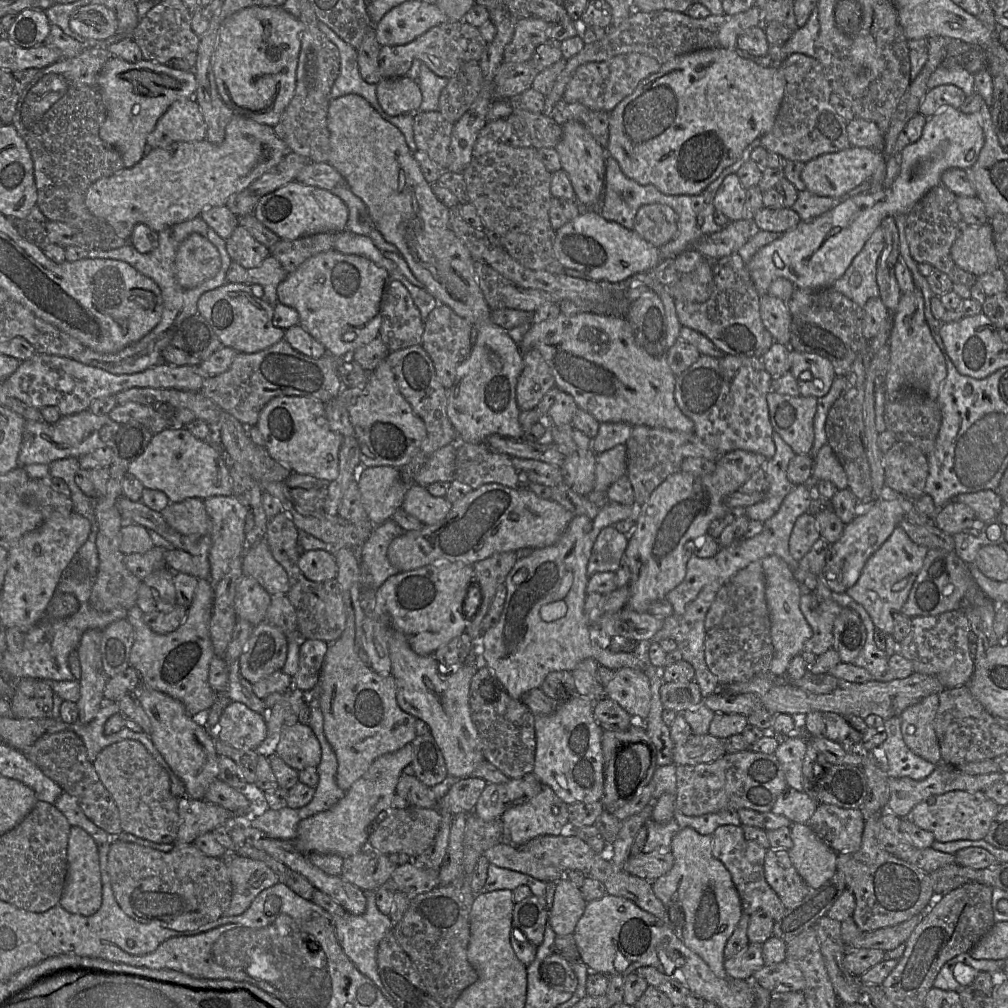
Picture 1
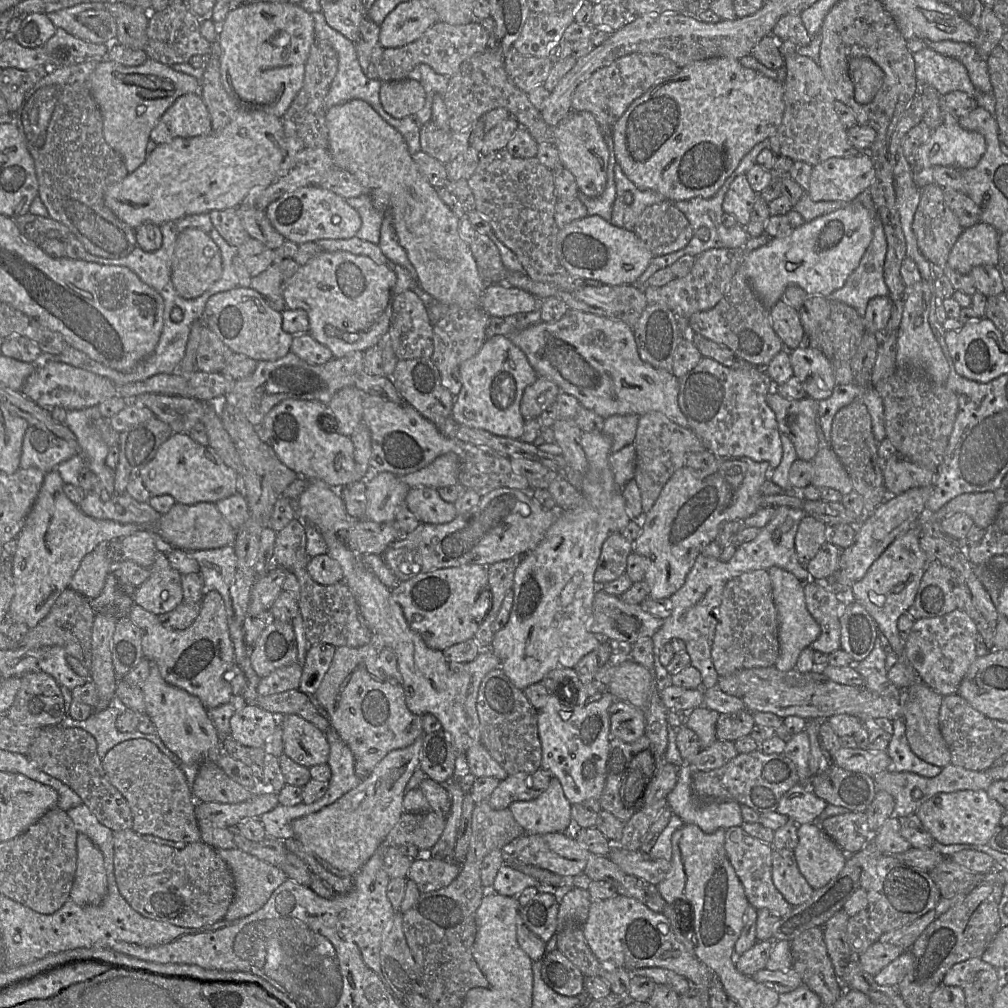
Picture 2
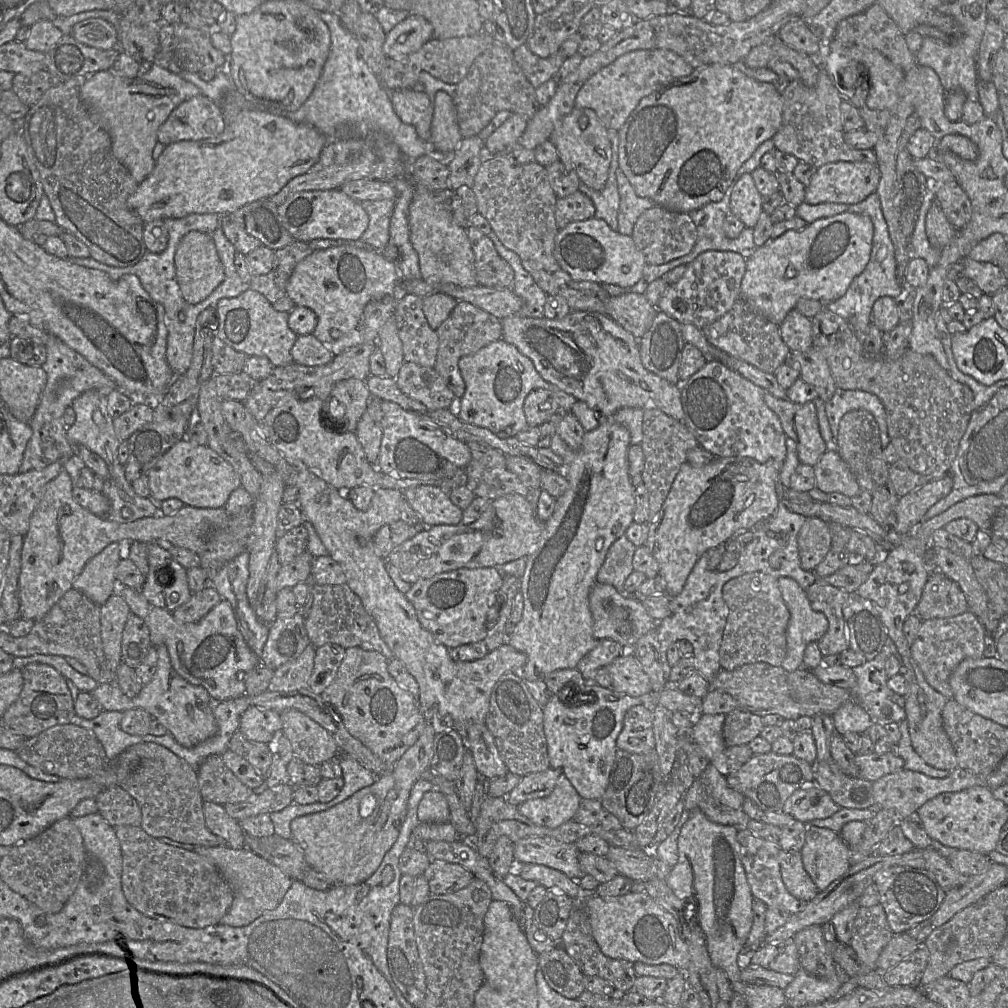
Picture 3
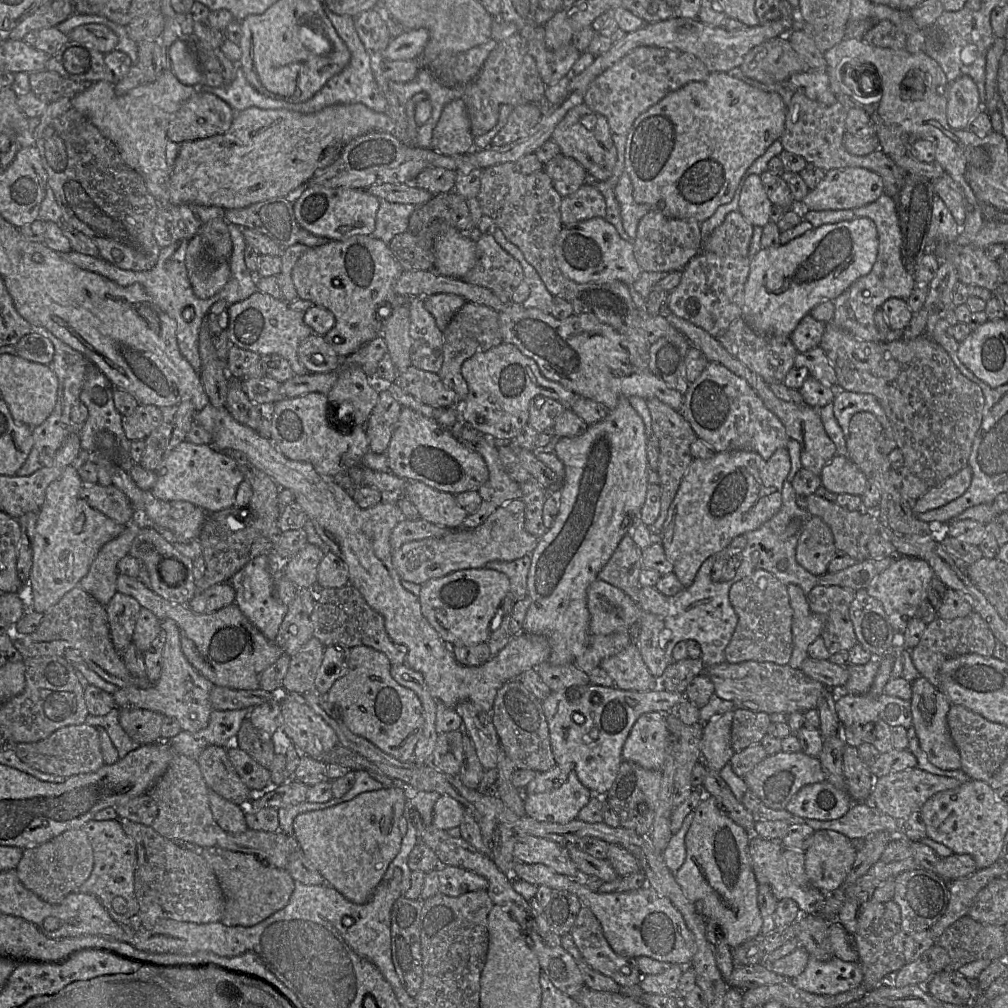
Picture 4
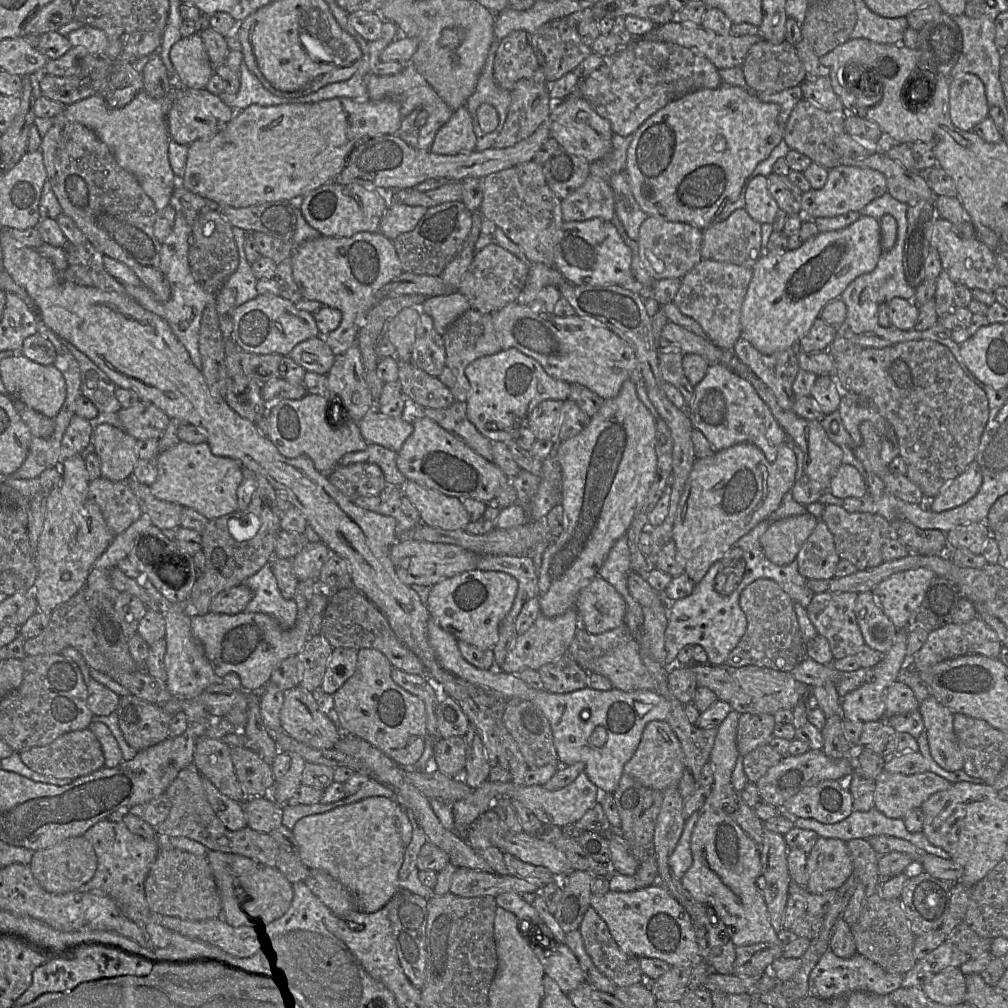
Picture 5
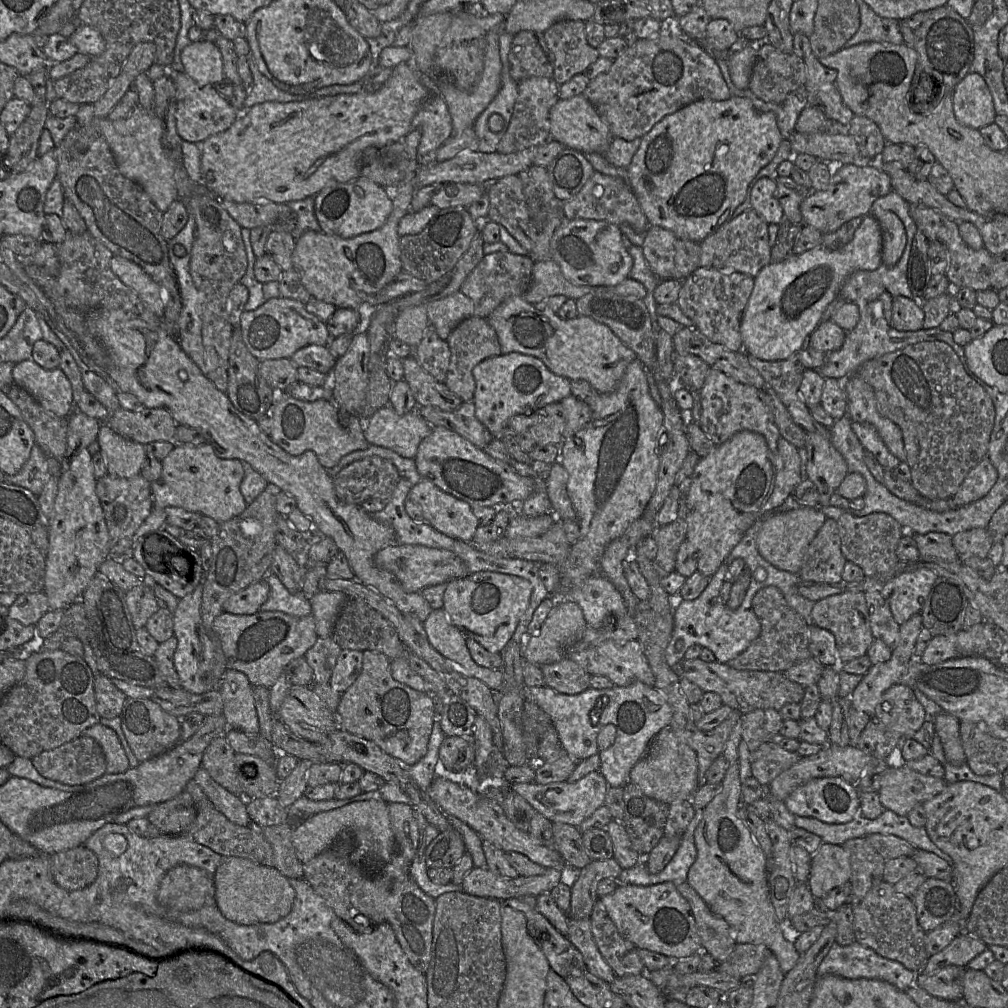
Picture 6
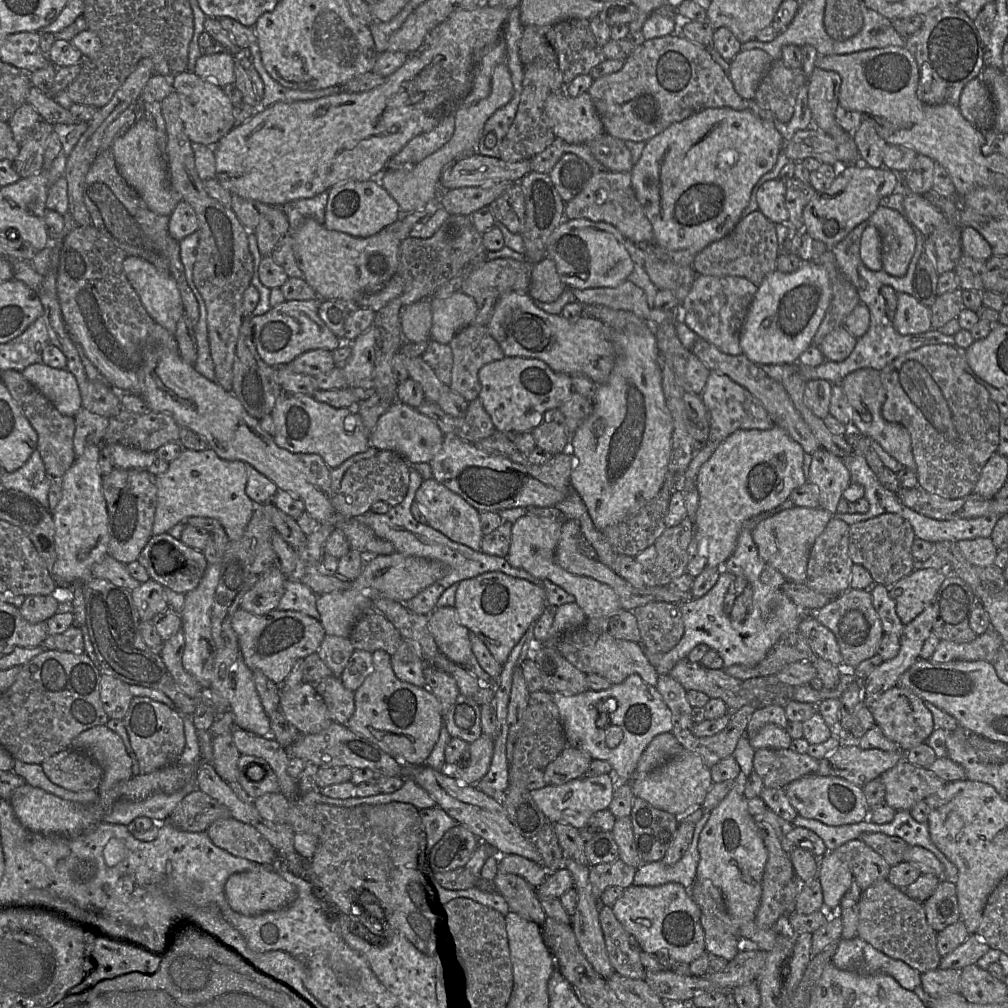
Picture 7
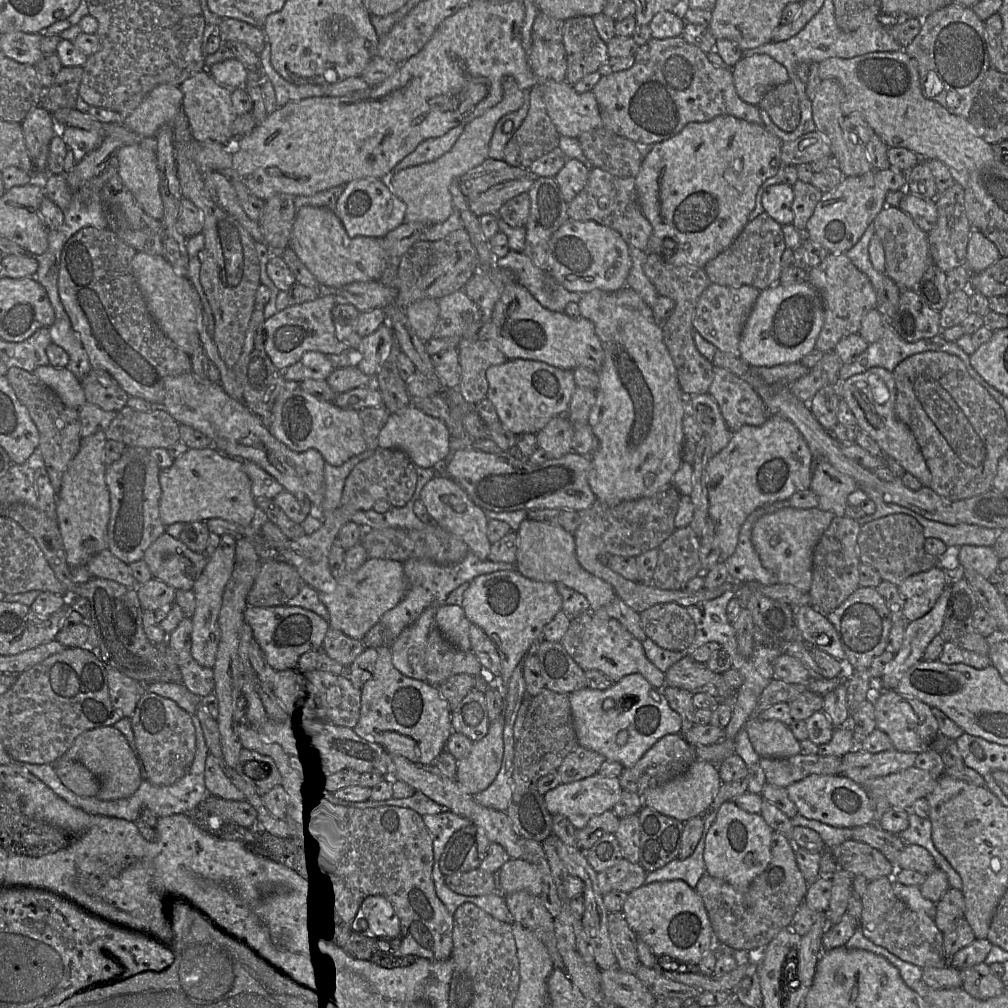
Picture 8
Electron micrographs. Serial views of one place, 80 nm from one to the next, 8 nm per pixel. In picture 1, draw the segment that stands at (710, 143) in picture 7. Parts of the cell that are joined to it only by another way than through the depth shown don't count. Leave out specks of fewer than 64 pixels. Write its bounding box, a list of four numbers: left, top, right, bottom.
[607,49,786,195]

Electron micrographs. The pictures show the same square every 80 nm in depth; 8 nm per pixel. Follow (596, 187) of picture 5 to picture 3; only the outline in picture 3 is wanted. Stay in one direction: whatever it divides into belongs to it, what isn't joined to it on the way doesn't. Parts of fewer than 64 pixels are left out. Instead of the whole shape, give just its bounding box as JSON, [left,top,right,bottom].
[555,190,595,229]

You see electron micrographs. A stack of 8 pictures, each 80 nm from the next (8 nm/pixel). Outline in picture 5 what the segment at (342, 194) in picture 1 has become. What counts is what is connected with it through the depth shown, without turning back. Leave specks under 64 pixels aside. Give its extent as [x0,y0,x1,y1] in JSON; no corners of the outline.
[379,203,428,241]

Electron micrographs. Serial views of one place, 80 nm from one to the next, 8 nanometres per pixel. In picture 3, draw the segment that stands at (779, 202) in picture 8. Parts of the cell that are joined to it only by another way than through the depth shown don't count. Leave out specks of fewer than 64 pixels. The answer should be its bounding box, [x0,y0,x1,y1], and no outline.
[730,174,763,228]

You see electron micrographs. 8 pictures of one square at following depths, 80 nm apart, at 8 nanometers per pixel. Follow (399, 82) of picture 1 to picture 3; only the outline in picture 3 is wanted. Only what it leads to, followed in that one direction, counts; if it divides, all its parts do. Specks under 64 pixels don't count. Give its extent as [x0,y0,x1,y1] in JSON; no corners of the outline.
[390,89,430,126]

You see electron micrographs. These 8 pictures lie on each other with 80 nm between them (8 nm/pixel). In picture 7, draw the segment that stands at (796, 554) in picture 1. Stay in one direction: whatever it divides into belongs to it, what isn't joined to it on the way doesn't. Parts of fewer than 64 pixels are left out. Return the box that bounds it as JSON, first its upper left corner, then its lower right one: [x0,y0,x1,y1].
[805,517,852,598]

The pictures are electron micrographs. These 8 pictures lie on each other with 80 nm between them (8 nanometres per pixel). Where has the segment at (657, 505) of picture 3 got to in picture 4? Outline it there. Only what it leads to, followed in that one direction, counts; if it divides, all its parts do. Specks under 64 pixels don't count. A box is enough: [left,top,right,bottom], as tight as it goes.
[646,398,697,544]

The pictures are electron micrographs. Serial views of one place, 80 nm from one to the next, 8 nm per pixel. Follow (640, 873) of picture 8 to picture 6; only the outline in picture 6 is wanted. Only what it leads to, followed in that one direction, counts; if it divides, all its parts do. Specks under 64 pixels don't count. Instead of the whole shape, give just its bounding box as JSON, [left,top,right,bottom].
[568,859,622,919]

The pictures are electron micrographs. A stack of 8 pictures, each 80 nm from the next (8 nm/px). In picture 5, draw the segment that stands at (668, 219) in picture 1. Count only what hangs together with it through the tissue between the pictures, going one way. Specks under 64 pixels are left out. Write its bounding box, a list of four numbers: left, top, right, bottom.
[638,216,703,280]

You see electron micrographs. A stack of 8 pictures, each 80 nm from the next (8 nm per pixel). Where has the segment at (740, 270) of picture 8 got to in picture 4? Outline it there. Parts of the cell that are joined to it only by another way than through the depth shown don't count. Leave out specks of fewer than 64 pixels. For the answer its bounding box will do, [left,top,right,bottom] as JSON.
[703,211,754,257]

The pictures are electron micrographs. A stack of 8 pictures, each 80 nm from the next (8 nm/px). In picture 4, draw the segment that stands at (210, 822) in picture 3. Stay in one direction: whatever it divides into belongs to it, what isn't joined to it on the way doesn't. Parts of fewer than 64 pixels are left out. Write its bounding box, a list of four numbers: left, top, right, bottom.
[208,789,248,834]

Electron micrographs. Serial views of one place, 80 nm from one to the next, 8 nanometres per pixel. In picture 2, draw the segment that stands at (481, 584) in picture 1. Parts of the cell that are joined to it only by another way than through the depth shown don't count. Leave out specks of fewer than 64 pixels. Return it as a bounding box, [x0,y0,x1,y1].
[481,556,523,625]

